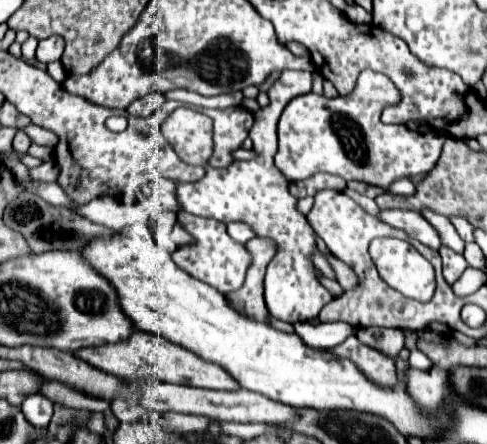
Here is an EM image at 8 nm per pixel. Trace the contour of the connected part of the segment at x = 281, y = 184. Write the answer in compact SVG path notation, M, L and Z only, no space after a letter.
M284 70L267 92L269 104L255 112L255 124L249 132L259 158L235 160L231 166L221 170L209 168L199 182L177 184L177 202L183 210L195 216L215 218L225 224L245 222L253 228L255 236L275 242L277 252L269 262L265 276L265 302L273 318L289 324L309 322L317 318L321 308L333 298L319 282L317 268L311 260L317 252L315 230L307 222L307 216L297 210L297 198L289 192L289 180L273 164L273 156L277 150L277 120L291 98L307 92L311 92L311 72Z

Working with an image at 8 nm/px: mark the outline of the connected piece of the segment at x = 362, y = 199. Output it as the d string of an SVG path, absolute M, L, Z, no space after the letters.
M345 188L343 192L345 192L345 194L349 196L349 198L353 198L353 200L355 200L355 202L357 202L357 204L359 204L359 206L363 208L363 210L367 210L367 212L369 212L371 216L375 216L375 214L379 212L379 208L375 206L375 202L373 202L371 198L367 198L365 194L359 194L359 192L355 192L355 190L351 190L351 188Z

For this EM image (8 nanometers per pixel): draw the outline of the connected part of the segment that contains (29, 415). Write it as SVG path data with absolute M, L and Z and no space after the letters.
M31 394L29 398L25 398L25 402L21 404L21 410L33 428L47 426L53 416L53 404L39 394Z

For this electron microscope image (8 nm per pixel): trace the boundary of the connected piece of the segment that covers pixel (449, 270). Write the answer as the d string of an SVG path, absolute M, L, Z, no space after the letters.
M445 246L439 248L439 254L443 258L443 278L447 280L447 284L453 284L465 272L467 260L461 254L457 254Z

